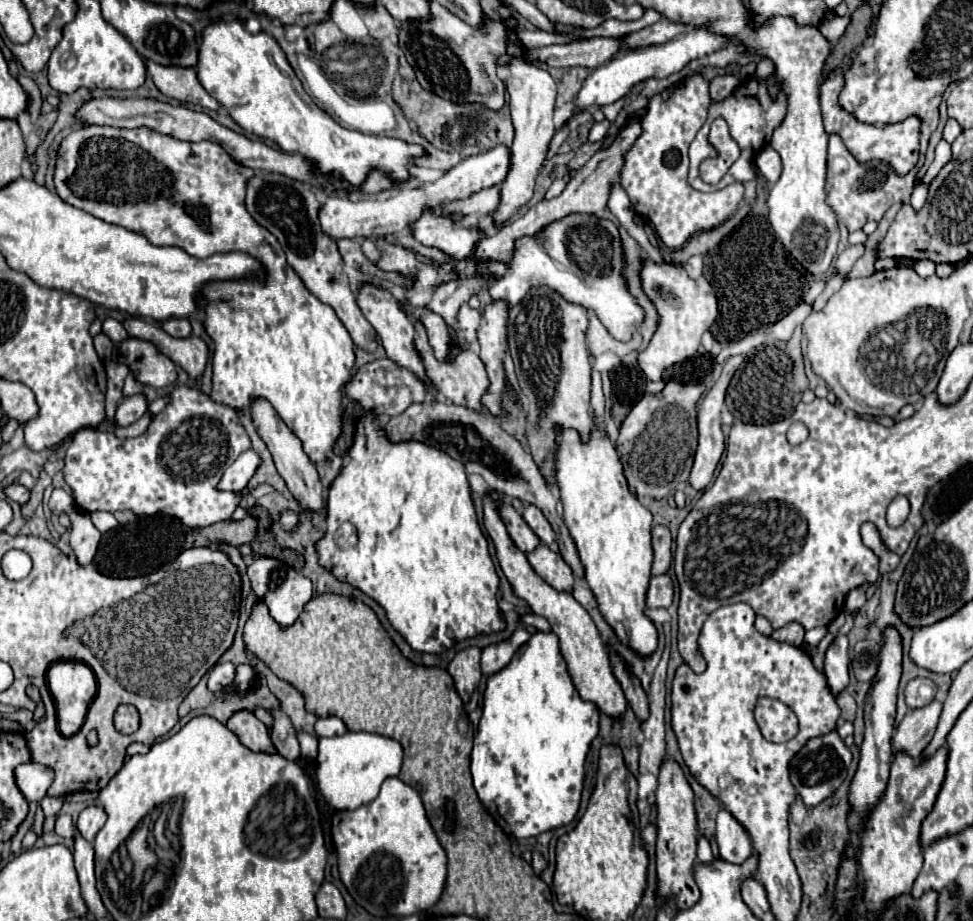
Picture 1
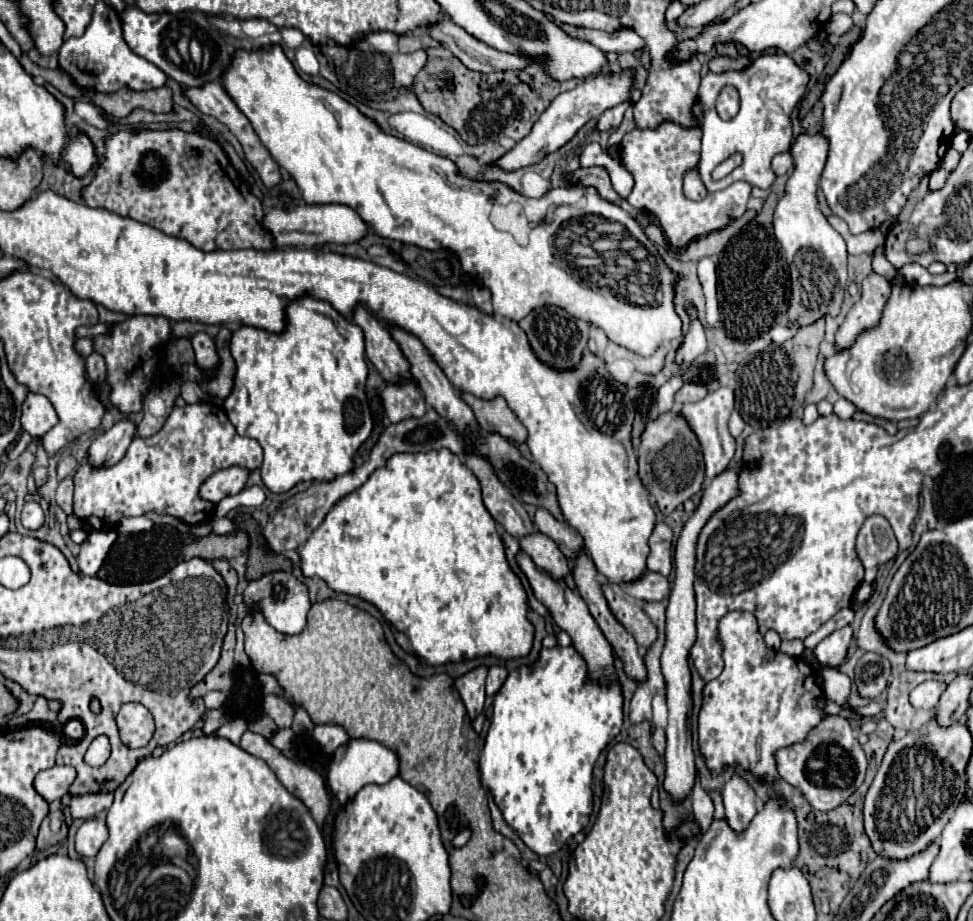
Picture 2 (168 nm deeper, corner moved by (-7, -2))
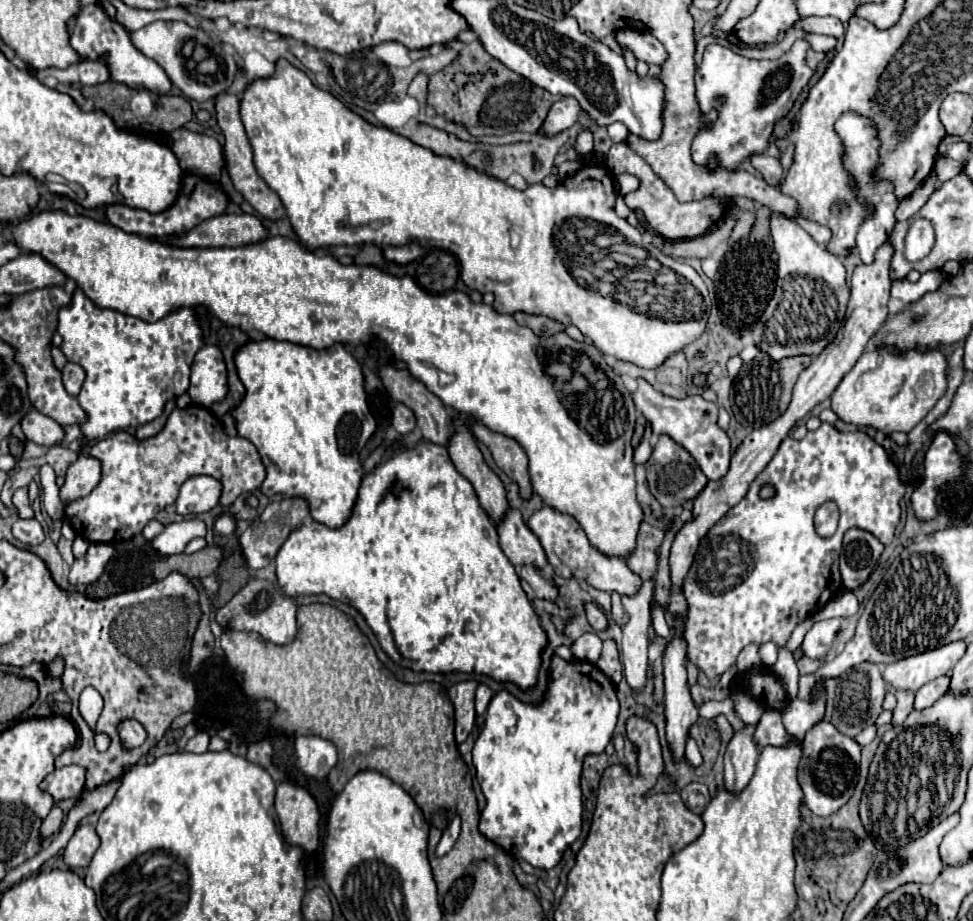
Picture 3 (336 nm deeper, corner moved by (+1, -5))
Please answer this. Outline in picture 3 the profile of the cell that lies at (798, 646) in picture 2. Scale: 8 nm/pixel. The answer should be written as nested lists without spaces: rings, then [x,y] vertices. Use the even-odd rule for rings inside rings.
[[[780,648],[778,660],[774,664],[774,672],[780,674],[780,678],[784,678],[782,686],[788,692],[788,696],[794,698],[796,690],[798,690],[798,676],[800,676],[800,672],[798,672],[796,660],[794,660],[794,656],[792,656],[792,652],[788,648]]]

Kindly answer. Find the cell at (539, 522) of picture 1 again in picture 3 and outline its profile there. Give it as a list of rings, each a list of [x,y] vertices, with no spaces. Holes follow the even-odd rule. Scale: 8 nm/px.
[[[548,506],[534,512],[528,520],[530,530],[540,538],[542,548],[548,556],[548,562],[552,564],[554,572],[562,578],[584,578],[590,586],[604,590],[604,592],[616,592],[620,596],[636,596],[642,586],[642,578],[634,574],[622,558],[608,558],[596,548],[590,546],[584,530],[578,526],[578,522],[562,512],[556,512]]]

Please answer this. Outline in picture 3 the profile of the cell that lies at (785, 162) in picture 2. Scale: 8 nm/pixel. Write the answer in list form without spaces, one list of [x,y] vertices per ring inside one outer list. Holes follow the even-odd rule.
[[[758,154],[758,156],[752,156],[750,162],[770,186],[776,186],[782,180],[784,172],[782,172],[782,166],[780,166],[778,158],[772,158],[772,156],[766,156],[766,154]]]

